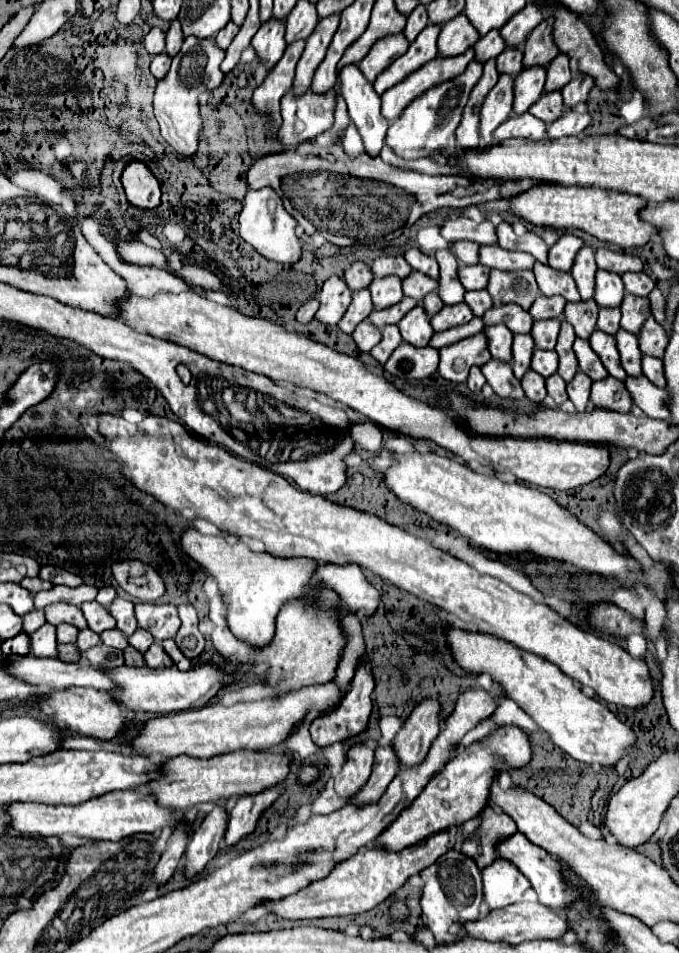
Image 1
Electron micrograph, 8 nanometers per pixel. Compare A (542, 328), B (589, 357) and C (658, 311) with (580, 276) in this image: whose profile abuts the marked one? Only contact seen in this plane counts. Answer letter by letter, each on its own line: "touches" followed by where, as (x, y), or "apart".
A: apart
B: apart
C: apart

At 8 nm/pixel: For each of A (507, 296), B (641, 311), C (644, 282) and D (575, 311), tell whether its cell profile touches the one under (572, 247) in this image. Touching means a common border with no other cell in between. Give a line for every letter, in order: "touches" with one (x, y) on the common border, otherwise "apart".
A: apart
B: apart
C: apart
D: apart

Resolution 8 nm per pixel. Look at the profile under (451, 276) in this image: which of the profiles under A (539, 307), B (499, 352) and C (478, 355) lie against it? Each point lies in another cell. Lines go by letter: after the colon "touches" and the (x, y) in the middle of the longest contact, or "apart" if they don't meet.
A: apart
B: apart
C: apart

